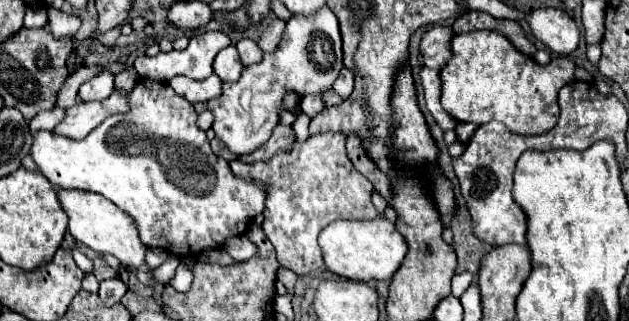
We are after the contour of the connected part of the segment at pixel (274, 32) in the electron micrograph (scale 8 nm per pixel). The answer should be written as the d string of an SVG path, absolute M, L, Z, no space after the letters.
M273 19L271 25L263 31L263 35L261 35L261 39L259 39L259 47L261 47L263 51L267 51L267 53L273 53L275 47L279 45L279 41L281 41L283 29L285 29L285 21Z

